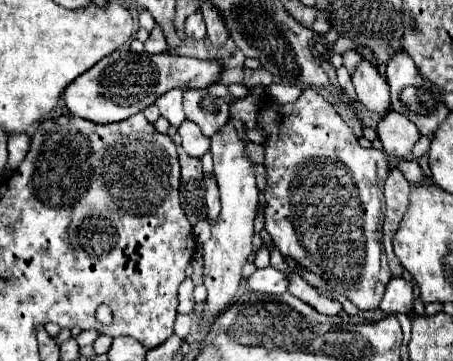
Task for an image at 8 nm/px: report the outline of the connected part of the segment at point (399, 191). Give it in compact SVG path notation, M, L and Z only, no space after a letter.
M391 168L387 182L385 182L387 212L385 212L385 222L383 222L383 248L385 248L393 276L403 276L403 266L401 266L399 258L393 254L391 240L399 228L401 218L409 210L409 196L411 196L411 182L403 176L403 172L399 168Z

